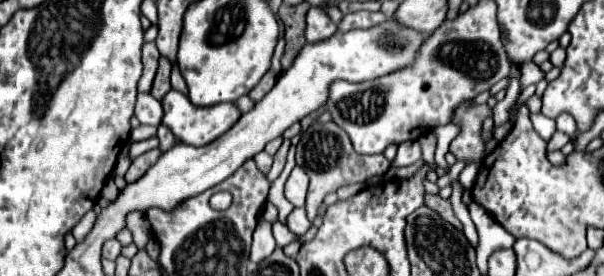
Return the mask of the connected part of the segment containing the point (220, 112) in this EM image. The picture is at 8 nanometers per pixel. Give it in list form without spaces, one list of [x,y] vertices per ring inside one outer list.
[[[175,89],[165,93],[165,97],[161,99],[161,105],[163,105],[163,121],[161,123],[175,135],[175,139],[179,139],[179,143],[193,145],[193,147],[201,147],[201,145],[215,141],[225,131],[229,131],[235,125],[235,121],[241,117],[239,109],[233,103],[219,103],[213,107],[195,107],[187,95],[183,95]]]

